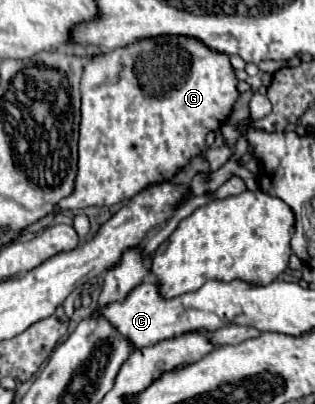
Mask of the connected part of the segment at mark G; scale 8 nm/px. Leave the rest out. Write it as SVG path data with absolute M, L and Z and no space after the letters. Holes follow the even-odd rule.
M161 37L161 39L151 39L151 41L141 41L141 43L133 43L129 47L121 47L113 53L107 55L109 57L109 65L103 67L105 71L97 71L99 63L95 65L95 59L93 59L93 69L89 69L89 61L85 65L85 73L83 73L83 79L81 79L81 95L83 95L83 105L81 105L81 129L79 129L79 171L77 171L77 191L73 191L73 195L69 195L69 199L63 199L61 203L57 203L57 207L45 215L43 219L39 219L37 223L33 223L29 227L29 231L41 231L45 229L59 213L63 213L65 209L83 209L83 207L89 207L89 205L97 205L97 207L111 207L115 203L121 203L121 201L127 201L131 199L137 191L153 185L153 183L165 183L169 181L181 167L185 167L189 163L191 157L199 155L203 149L205 149L205 135L207 131L211 129L217 129L231 113L231 107L235 103L235 99L239 97L237 93L237 79L235 79L235 73L233 73L233 67L229 63L229 57L227 55L221 55L221 53L215 53L215 51L209 51L209 47L205 47L203 43L197 43L197 39L185 39L185 37ZM141 81L151 81L151 95L145 91L143 83Z

